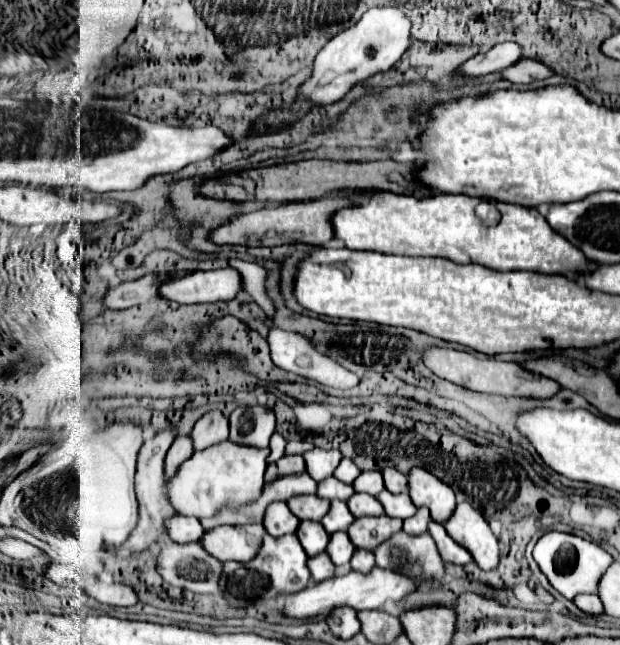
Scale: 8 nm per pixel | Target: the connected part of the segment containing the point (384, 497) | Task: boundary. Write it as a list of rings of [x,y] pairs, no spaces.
[[[383,491],[377,495],[377,499],[381,501],[381,505],[385,507],[385,515],[389,517],[399,517],[399,519],[407,519],[411,515],[417,513],[417,507],[413,505],[409,493],[399,493],[393,495],[389,491]]]

